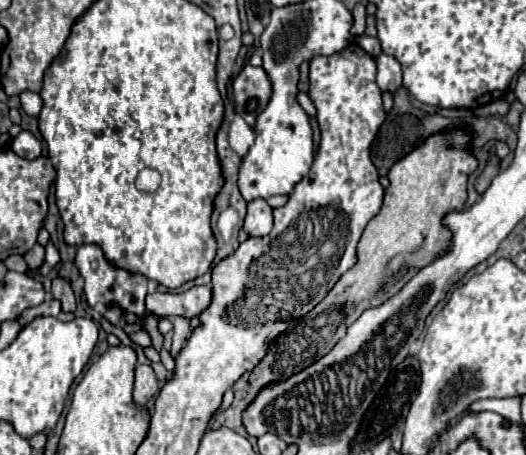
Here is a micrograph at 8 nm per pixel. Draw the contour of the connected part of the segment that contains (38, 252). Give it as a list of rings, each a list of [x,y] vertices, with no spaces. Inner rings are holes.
[[[36,244],[32,250],[28,250],[28,252],[24,254],[24,260],[26,260],[26,264],[28,264],[30,268],[38,268],[38,266],[42,264],[42,260],[44,260],[44,248],[42,248],[40,244]]]

